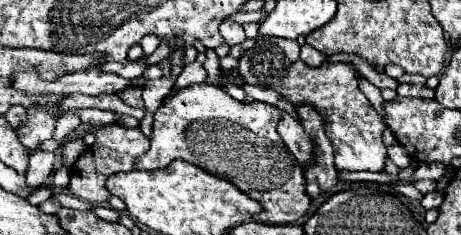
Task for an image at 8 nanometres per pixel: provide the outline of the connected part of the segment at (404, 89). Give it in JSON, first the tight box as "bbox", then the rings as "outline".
{"bbox":[397,84,435,98],"outline":[[[399,84],[397,94],[413,98],[435,98],[435,90],[429,90],[423,84]]]}

